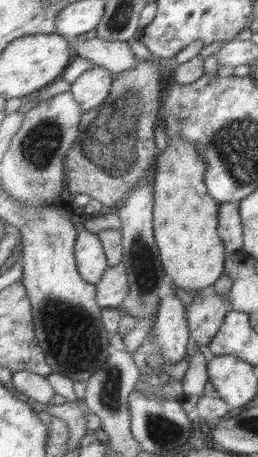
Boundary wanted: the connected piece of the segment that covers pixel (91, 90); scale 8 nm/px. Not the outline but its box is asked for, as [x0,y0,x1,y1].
[70,65,112,110]

